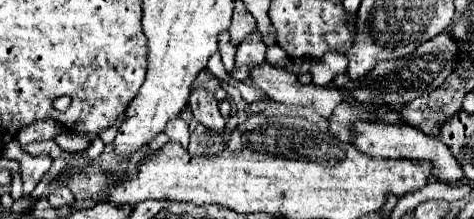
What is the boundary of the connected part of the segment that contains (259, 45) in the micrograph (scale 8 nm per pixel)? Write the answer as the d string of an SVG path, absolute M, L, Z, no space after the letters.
M253 31L253 33L239 45L237 55L235 55L235 67L233 67L231 75L233 75L237 81L245 81L245 79L249 77L251 67L257 67L257 65L267 63L265 53L267 53L267 45L263 43L261 33L259 33L259 31Z

